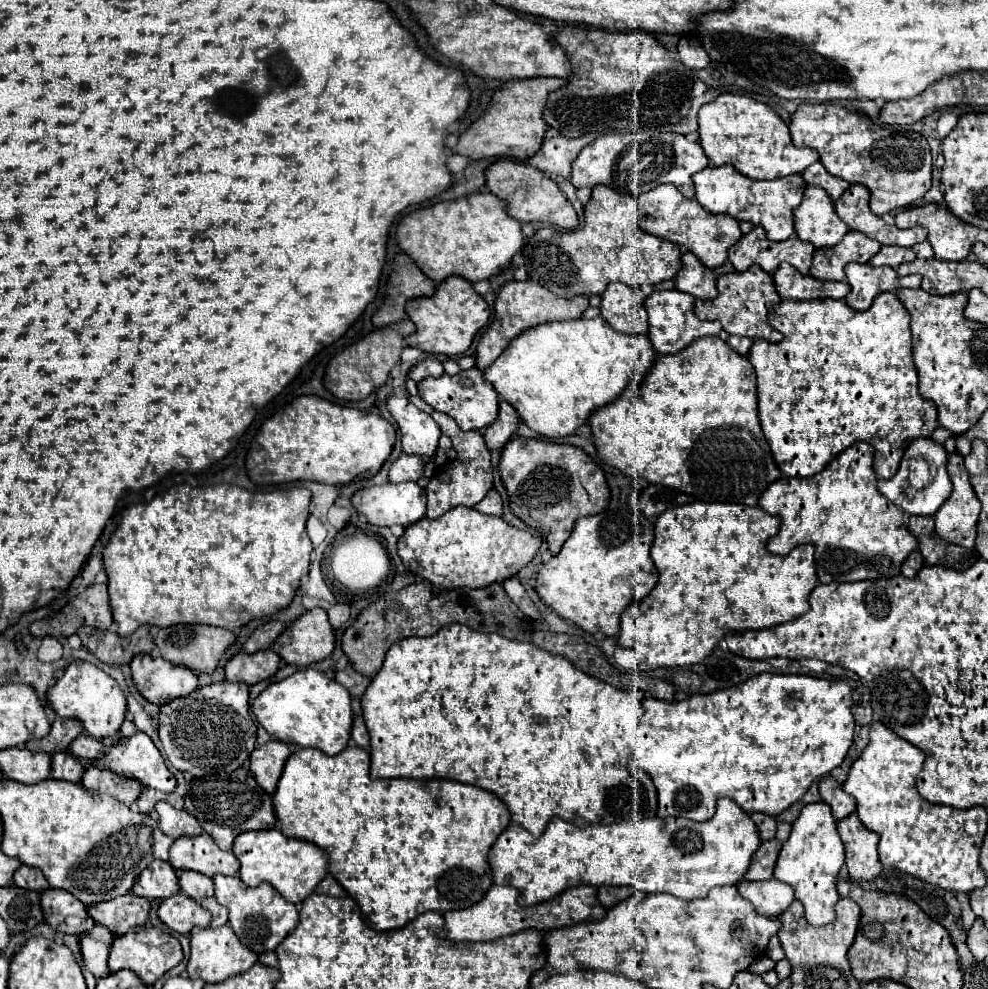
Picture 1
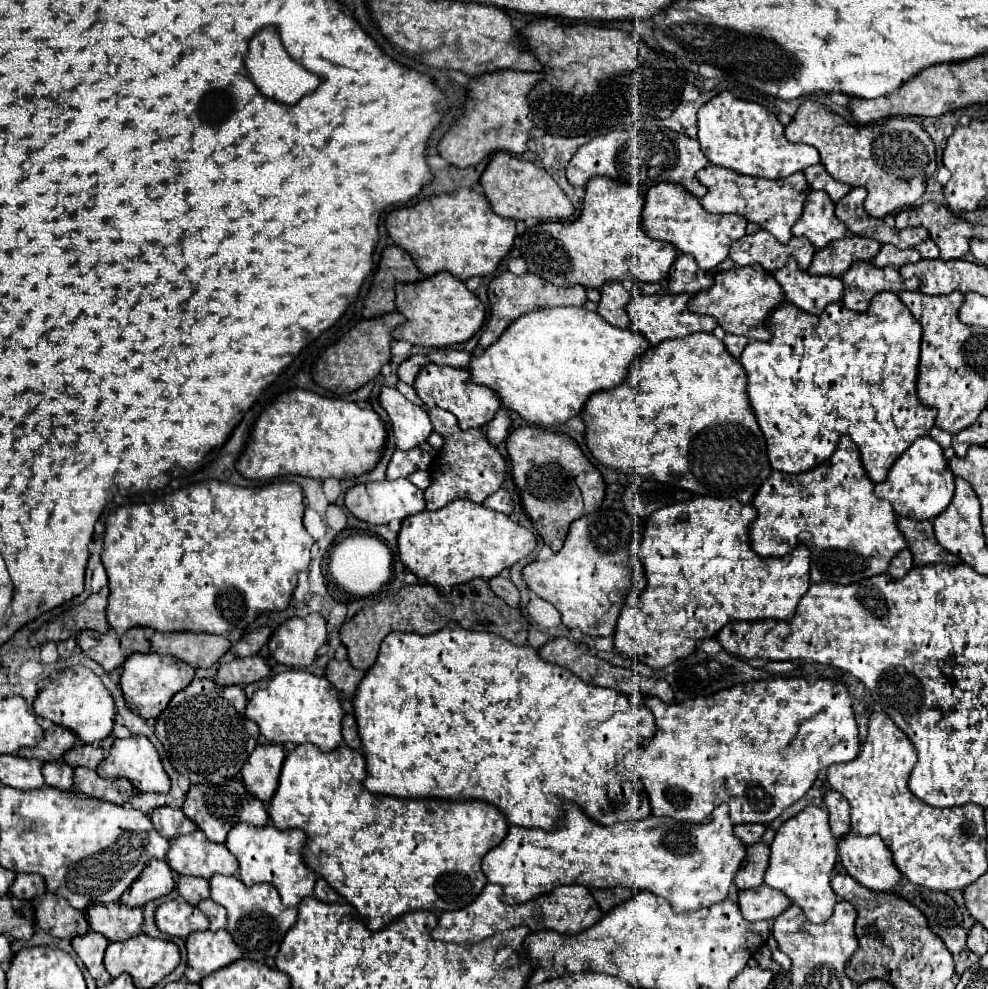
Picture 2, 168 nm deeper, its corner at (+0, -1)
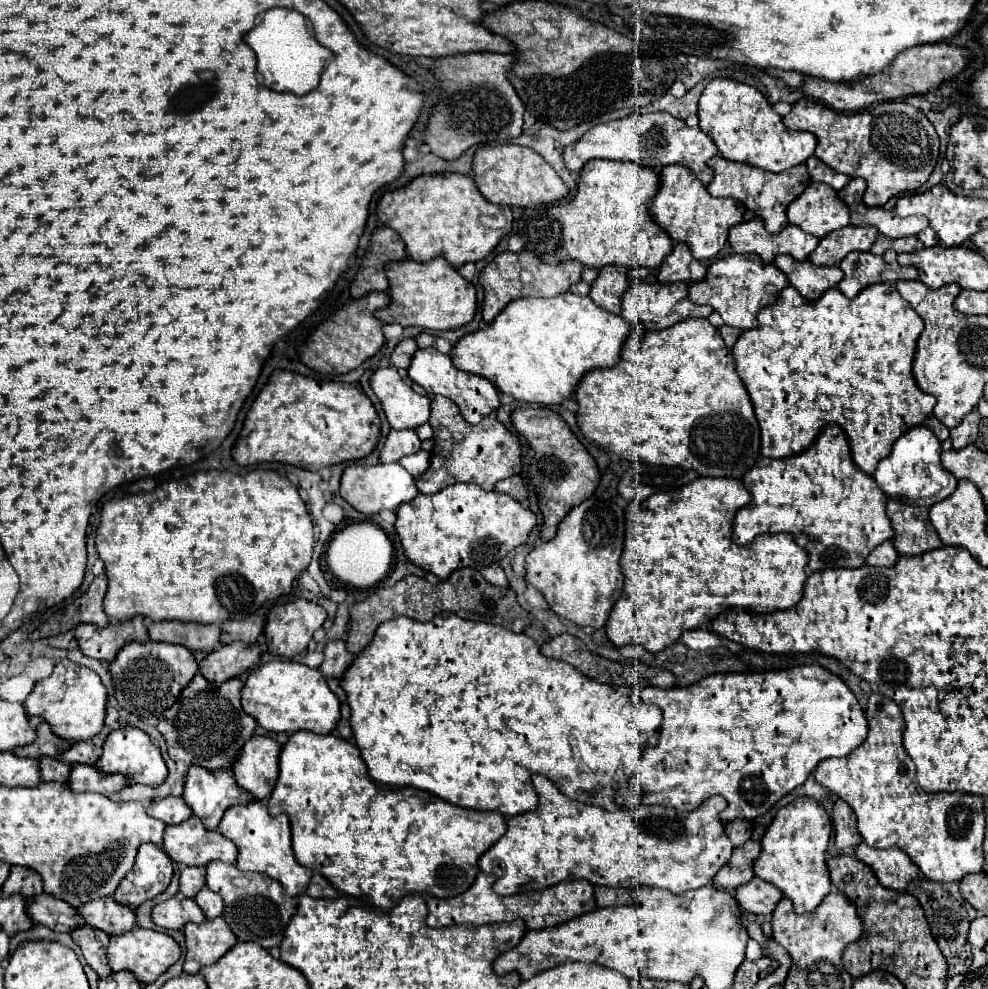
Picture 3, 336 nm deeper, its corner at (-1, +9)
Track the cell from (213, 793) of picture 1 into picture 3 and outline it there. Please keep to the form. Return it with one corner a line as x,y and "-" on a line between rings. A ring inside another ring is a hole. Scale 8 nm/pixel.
198,764
188,768
182,798
210,830
218,828
222,814
230,806
248,804
254,800
252,794
236,786
230,770
210,772

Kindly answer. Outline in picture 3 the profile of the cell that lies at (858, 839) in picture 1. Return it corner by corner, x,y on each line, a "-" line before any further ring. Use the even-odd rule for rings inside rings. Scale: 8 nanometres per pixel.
860,844
854,850
854,856
858,860
864,860
864,864
868,864
874,870
880,884
888,890
902,892
920,874
918,866
900,848
878,850
870,848
868,844

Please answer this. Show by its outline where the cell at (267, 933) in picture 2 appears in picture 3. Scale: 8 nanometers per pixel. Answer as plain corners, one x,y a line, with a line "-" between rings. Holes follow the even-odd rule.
210,862
206,866
206,886
222,896
224,900
224,920
230,930
236,934
240,942
252,940
262,948
280,946
286,924
296,912
296,904
292,896
286,896
282,884
270,876
262,876
258,872
242,872
234,864
226,862
-
258,926
258,928
252,928

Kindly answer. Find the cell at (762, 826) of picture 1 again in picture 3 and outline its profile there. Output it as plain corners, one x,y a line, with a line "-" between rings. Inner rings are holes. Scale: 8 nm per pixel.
732,820
724,828
726,828
726,834
734,846
750,840
750,834
752,834
752,822
750,820

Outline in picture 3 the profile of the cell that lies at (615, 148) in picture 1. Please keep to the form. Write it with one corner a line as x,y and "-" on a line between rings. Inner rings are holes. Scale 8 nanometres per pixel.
650,112
650,114
630,114
620,120
610,120
604,124
596,124
590,128
580,140
566,146
562,152
566,168
570,172
580,172
580,168
594,158
608,160
632,160
642,166
654,168
660,172
666,164
684,164
688,166
702,182
710,182
714,174
706,166
706,162
716,154
716,144
706,136
700,128
686,126
684,120
674,118
666,112

